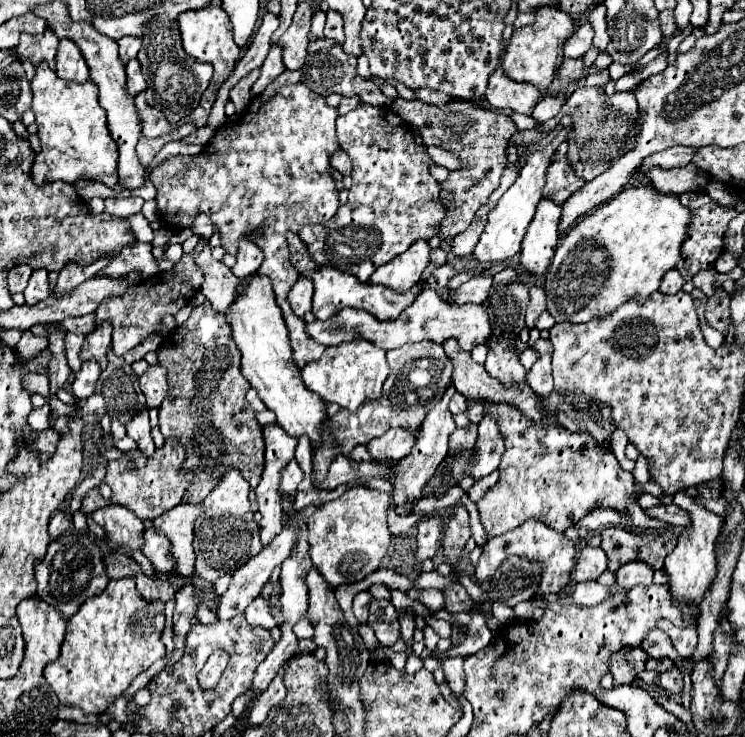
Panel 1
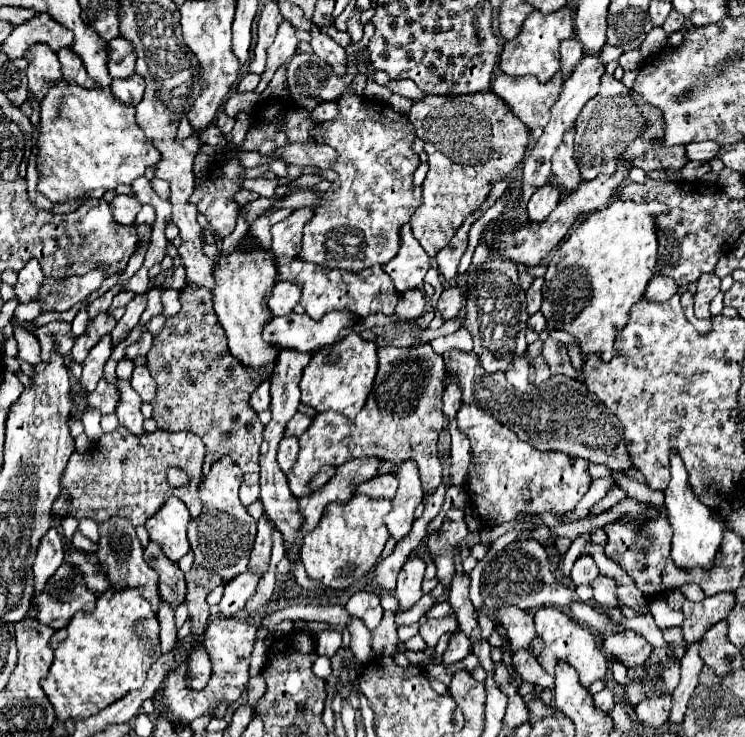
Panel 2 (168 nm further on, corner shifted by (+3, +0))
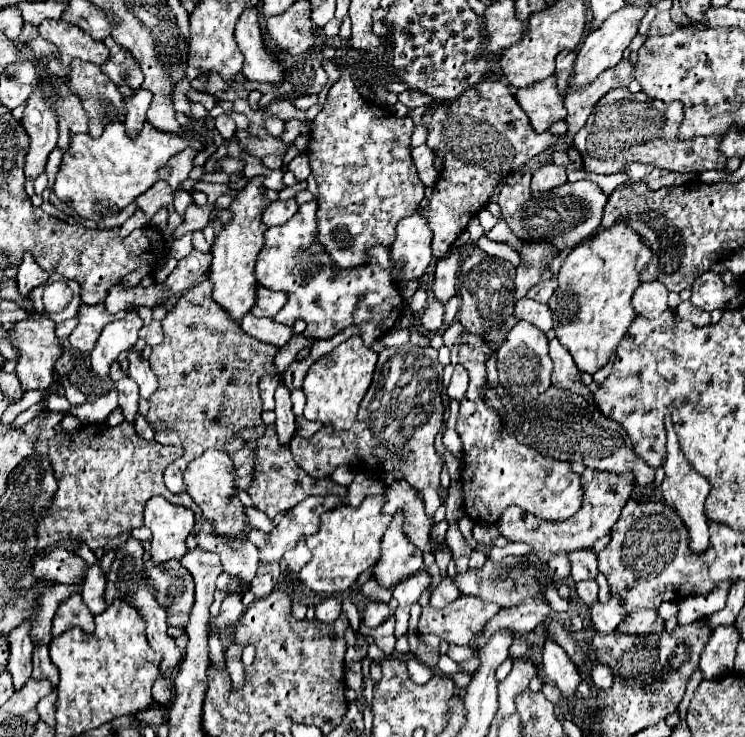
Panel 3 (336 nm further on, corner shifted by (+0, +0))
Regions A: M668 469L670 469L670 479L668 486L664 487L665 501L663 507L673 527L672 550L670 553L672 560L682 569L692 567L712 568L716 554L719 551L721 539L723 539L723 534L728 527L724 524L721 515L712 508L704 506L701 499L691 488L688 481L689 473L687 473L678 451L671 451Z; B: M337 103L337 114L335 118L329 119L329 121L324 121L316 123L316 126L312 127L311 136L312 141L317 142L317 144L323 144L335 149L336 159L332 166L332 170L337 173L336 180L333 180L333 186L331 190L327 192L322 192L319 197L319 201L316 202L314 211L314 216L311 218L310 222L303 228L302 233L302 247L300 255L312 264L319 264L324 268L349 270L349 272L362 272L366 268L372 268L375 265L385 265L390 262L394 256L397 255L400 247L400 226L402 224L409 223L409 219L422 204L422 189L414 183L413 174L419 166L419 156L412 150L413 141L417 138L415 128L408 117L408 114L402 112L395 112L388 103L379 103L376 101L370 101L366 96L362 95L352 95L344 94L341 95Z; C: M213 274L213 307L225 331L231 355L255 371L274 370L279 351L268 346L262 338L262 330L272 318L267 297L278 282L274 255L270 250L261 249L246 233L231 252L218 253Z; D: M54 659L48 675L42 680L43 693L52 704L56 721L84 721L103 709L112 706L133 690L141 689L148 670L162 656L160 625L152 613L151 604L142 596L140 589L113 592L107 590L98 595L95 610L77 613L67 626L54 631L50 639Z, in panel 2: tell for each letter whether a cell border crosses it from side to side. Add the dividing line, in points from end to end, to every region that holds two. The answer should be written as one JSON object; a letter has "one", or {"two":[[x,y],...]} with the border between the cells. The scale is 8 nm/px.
{"A":"one","B":"one","C":"one","D":"one"}

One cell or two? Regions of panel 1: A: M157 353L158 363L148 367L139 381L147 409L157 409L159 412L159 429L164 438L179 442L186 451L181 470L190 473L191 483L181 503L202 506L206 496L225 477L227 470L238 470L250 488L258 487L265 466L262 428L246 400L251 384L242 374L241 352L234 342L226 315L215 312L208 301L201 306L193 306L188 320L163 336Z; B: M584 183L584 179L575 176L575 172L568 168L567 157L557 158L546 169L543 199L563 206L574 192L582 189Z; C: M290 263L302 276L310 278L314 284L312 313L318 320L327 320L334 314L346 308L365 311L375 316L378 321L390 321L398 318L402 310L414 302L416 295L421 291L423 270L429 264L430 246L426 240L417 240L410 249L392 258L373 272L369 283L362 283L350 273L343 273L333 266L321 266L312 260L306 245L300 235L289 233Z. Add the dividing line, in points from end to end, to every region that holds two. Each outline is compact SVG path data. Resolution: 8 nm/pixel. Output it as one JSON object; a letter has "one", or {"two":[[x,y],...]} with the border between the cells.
{"A":{"two":[[158,363],[166,370],[168,386],[167,395],[158,408]]},"B":"one","C":{"two":[[368,283],[387,285],[399,292],[409,289],[414,284],[420,284]]}}

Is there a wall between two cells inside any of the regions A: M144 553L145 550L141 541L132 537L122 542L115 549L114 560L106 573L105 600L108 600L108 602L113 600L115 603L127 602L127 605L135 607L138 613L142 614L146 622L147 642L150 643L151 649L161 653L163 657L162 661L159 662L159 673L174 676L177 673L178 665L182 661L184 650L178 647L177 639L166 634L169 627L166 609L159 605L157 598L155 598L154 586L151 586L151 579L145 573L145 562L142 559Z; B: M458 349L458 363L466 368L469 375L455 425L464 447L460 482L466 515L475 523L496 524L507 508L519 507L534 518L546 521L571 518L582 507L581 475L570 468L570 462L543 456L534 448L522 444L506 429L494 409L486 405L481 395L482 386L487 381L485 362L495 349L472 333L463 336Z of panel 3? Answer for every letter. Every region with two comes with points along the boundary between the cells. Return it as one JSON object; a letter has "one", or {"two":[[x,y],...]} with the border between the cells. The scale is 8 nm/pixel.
{"A":"one","B":"one"}

